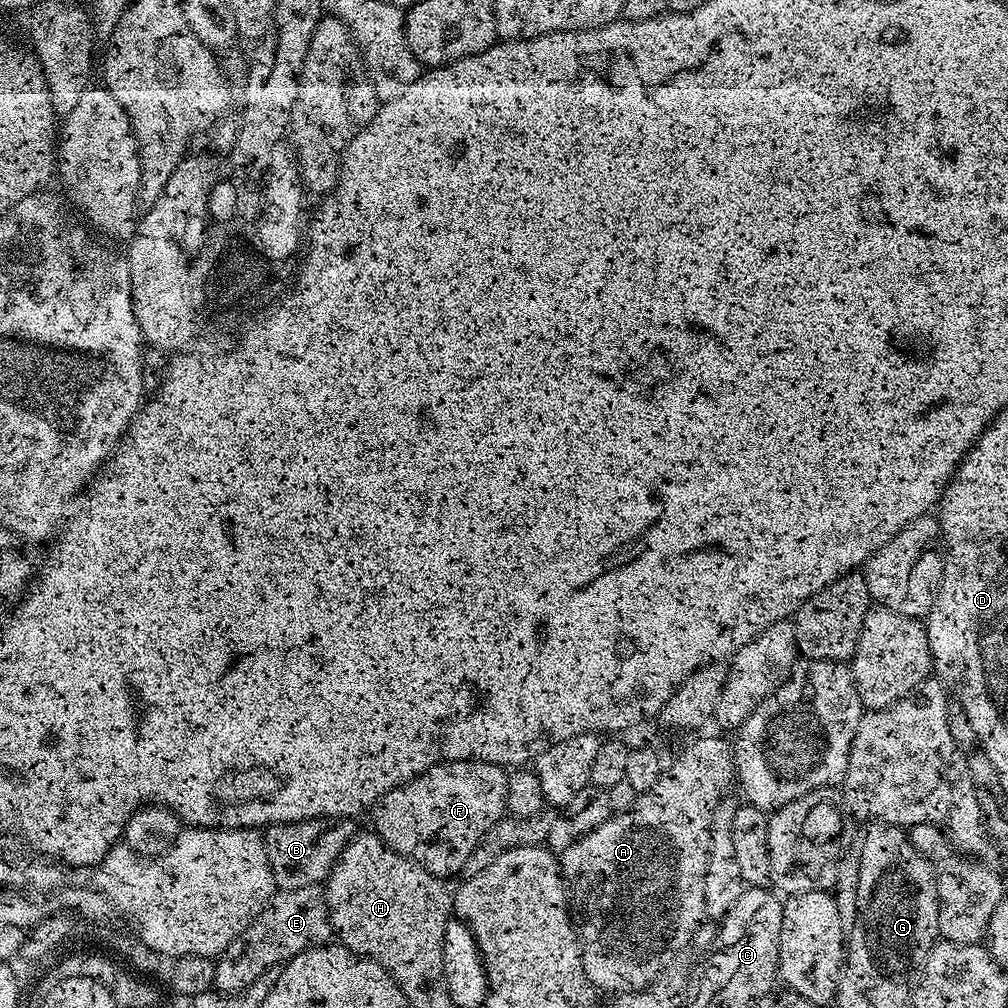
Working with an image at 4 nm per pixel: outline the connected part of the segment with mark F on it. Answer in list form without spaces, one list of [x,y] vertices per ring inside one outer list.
[[[445,760],[442,764],[436,764],[430,770],[426,770],[418,778],[414,778],[410,782],[406,782],[402,786],[398,786],[394,790],[390,790],[376,804],[376,807],[371,809],[370,817],[372,816],[371,827],[374,829],[380,840],[390,846],[398,854],[402,854],[406,858],[410,858],[418,866],[422,866],[430,874],[441,878],[449,878],[455,872],[458,874],[464,872],[466,866],[466,858],[470,858],[470,854],[474,854],[474,850],[478,846],[478,842],[482,842],[485,834],[498,822],[501,816],[506,812],[506,782],[508,781],[508,772],[501,765],[491,764],[490,762],[482,762],[481,760]]]

